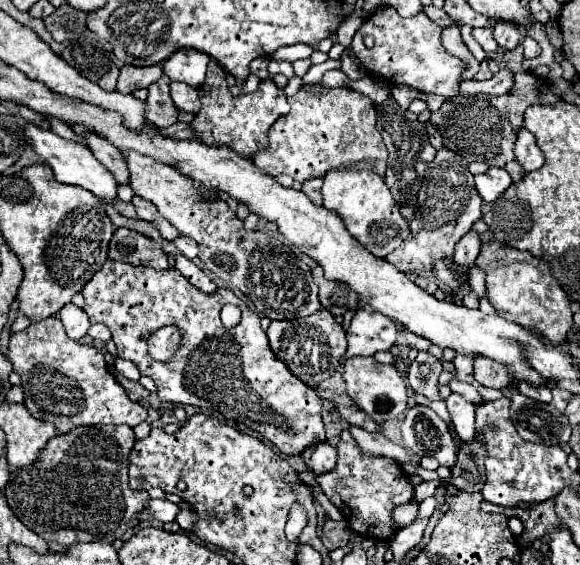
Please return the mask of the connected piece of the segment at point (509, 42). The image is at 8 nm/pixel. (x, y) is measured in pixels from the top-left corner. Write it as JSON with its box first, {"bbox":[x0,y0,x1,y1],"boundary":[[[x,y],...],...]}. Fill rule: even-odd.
{"bbox":[494,19,522,51],"boundary":[[[500,19],[498,23],[494,23],[494,39],[506,51],[514,49],[518,45],[520,37],[522,37],[522,33],[520,33],[520,29],[518,29],[518,25],[514,21]]]}

